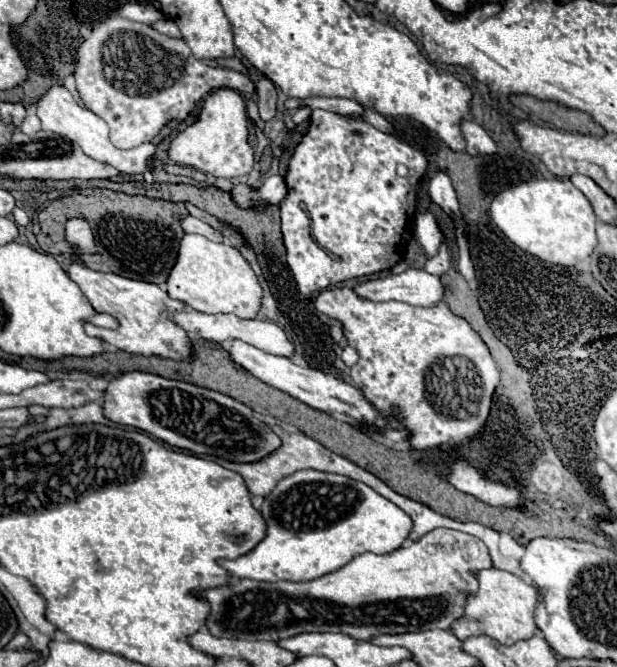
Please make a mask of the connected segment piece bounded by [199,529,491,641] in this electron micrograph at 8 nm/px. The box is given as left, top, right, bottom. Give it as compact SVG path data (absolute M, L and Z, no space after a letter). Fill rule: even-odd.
M433 529L419 541L409 547L395 549L393 553L375 555L361 553L345 567L317 577L305 583L293 581L245 581L227 583L223 587L213 587L201 591L199 597L205 597L211 605L211 613L205 619L205 627L215 637L227 639L247 639L247 641L279 641L293 637L297 633L345 633L357 641L369 641L373 635L381 633L413 633L425 629L449 629L451 623L463 615L465 593L477 591L475 575L481 569L491 567L491 557L485 543L469 533L453 529Z

